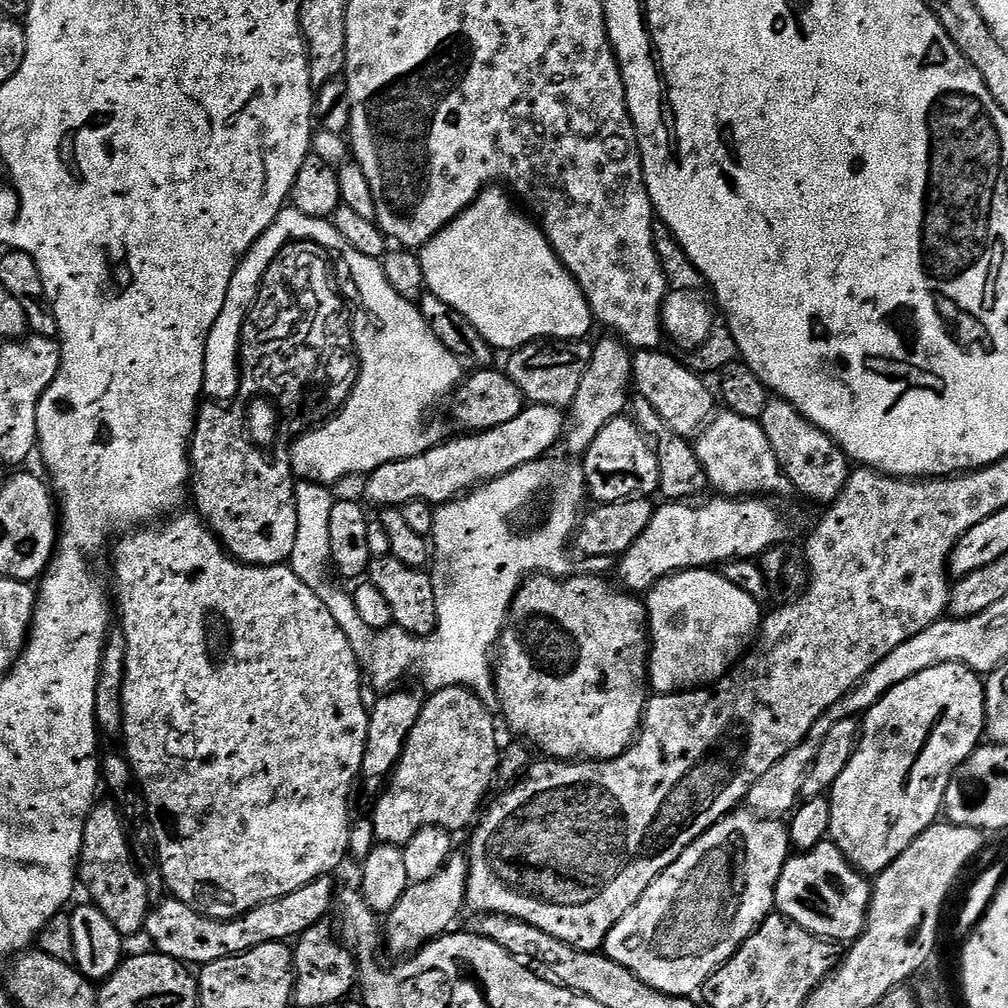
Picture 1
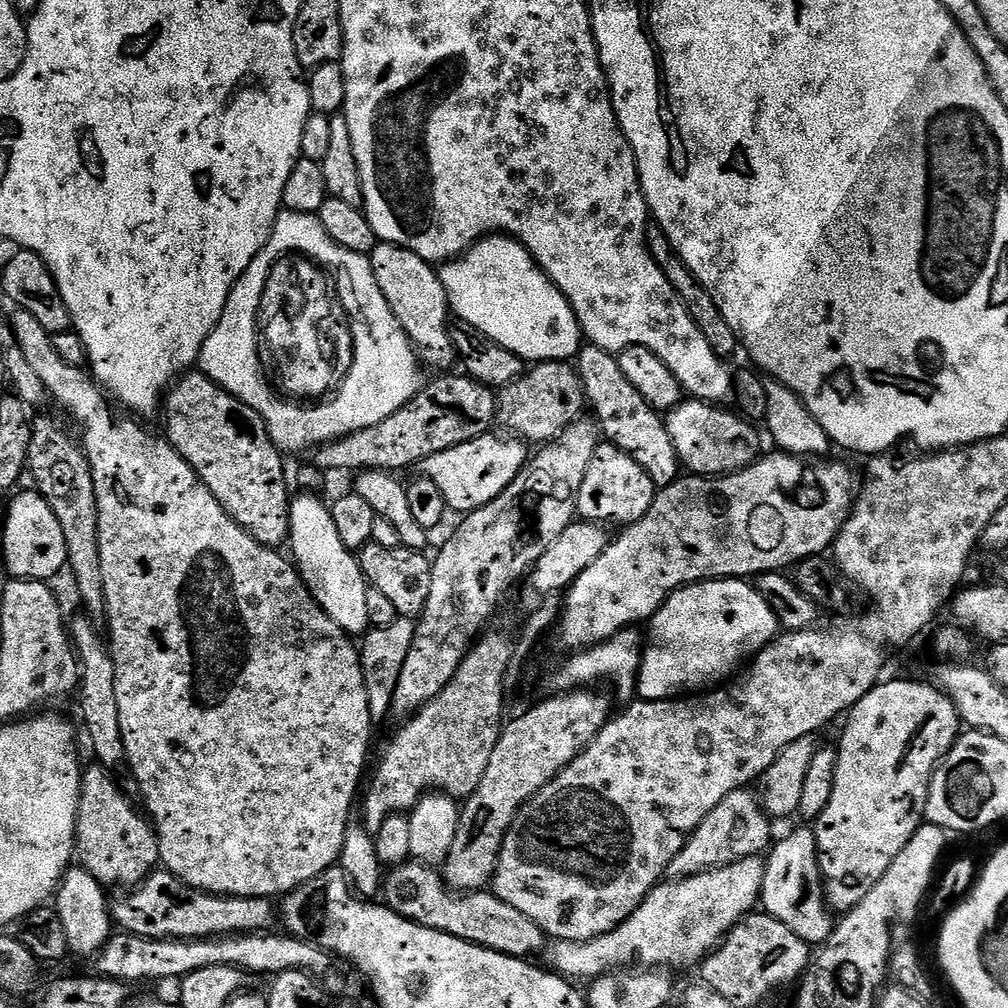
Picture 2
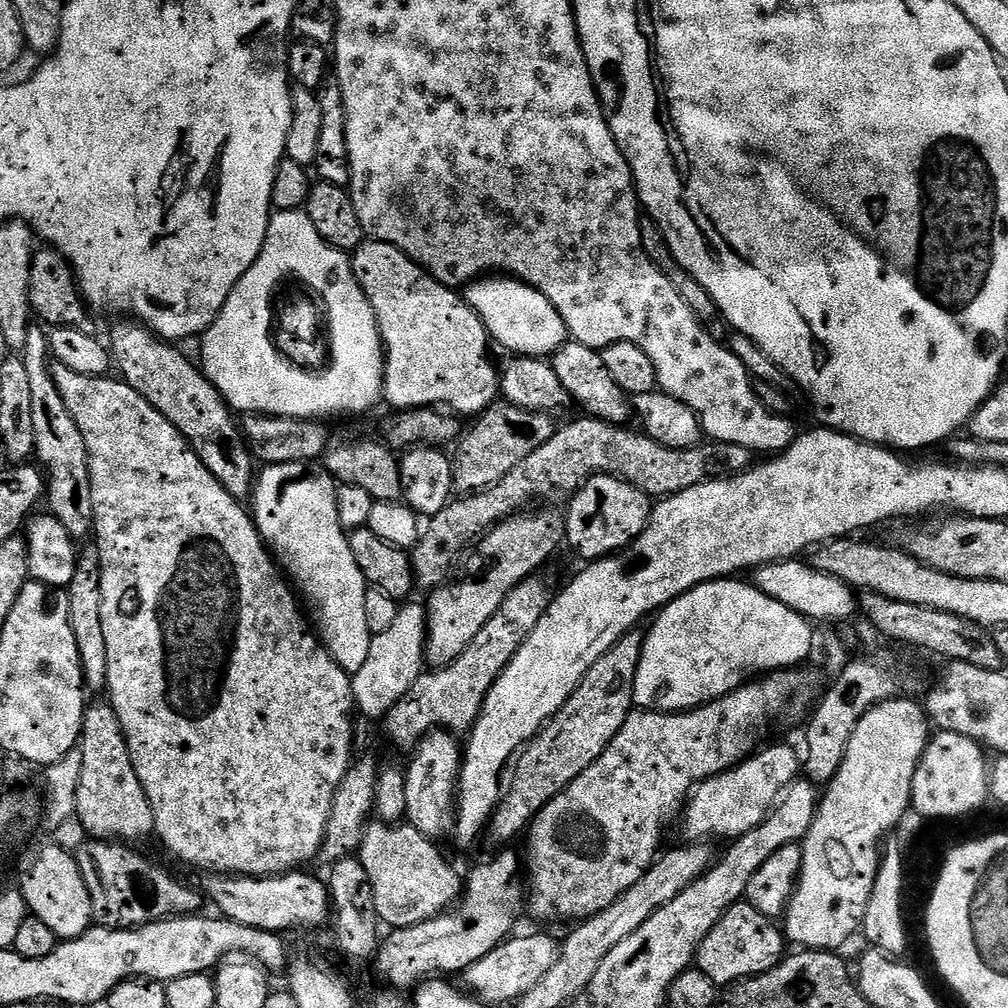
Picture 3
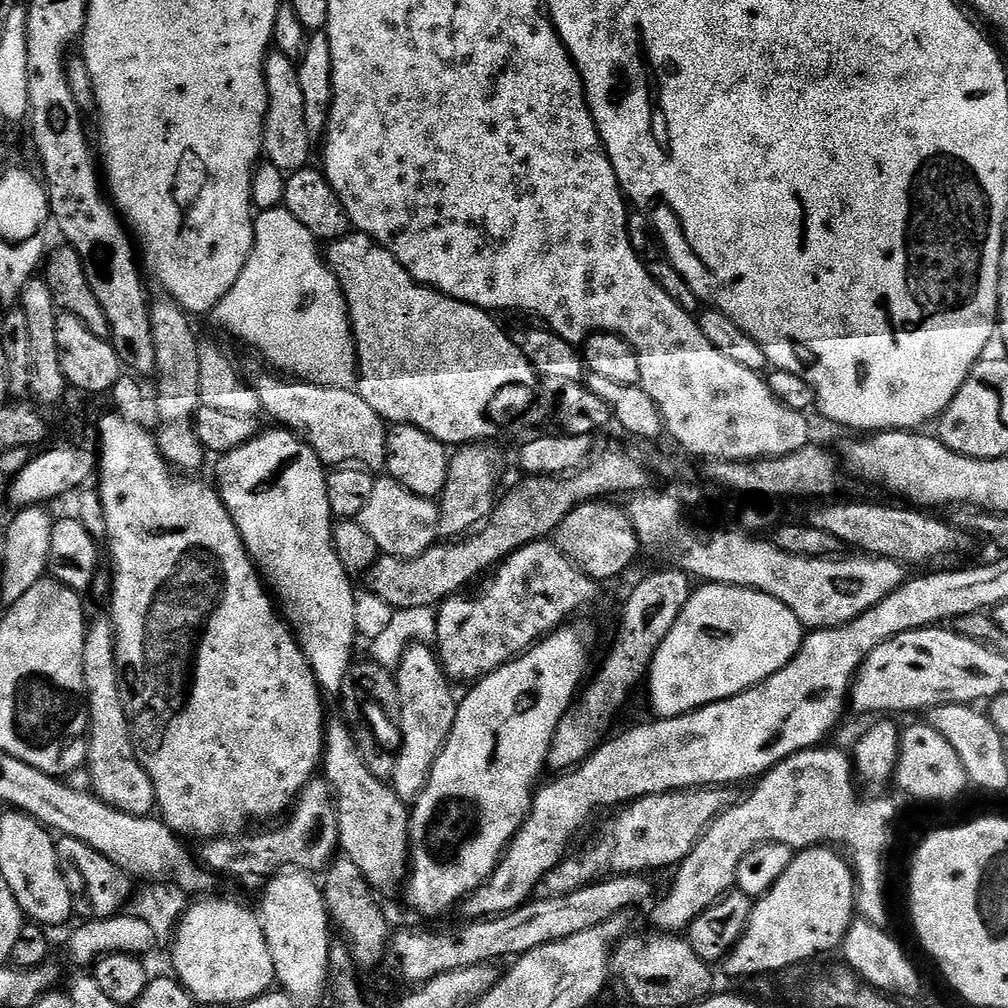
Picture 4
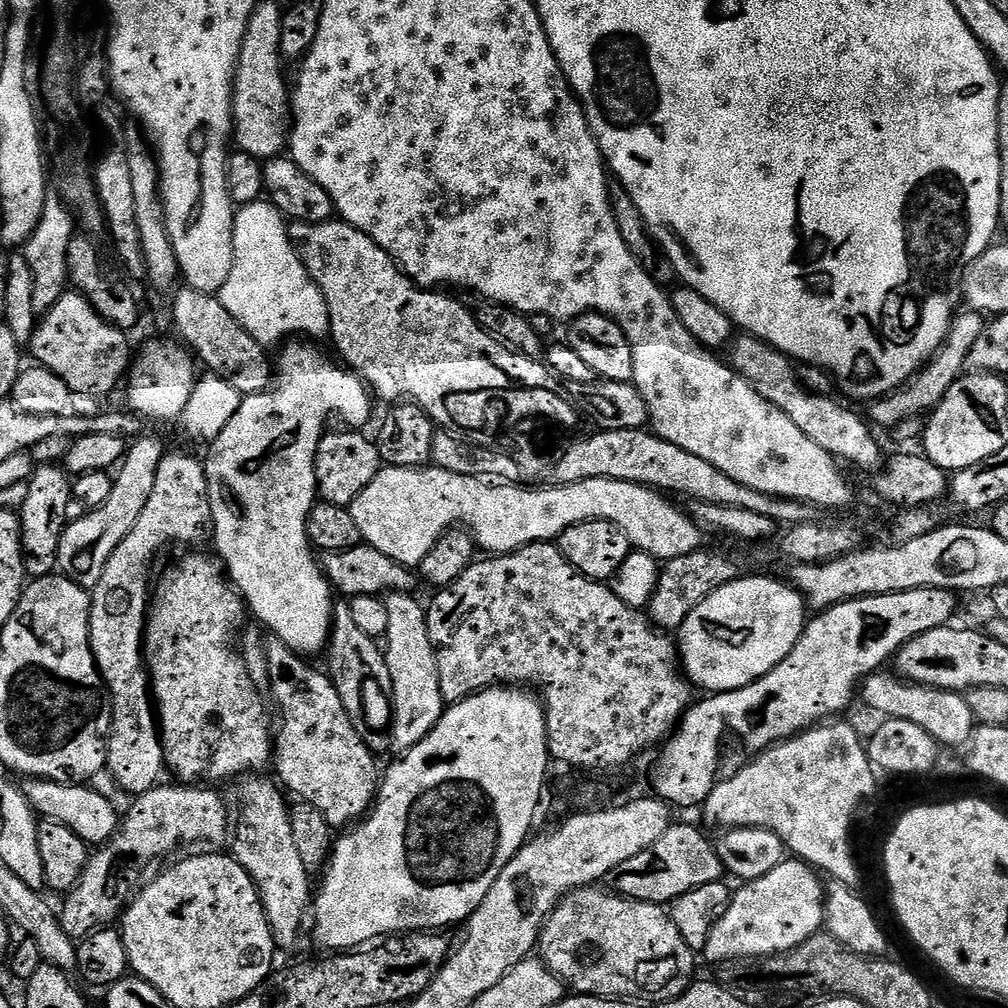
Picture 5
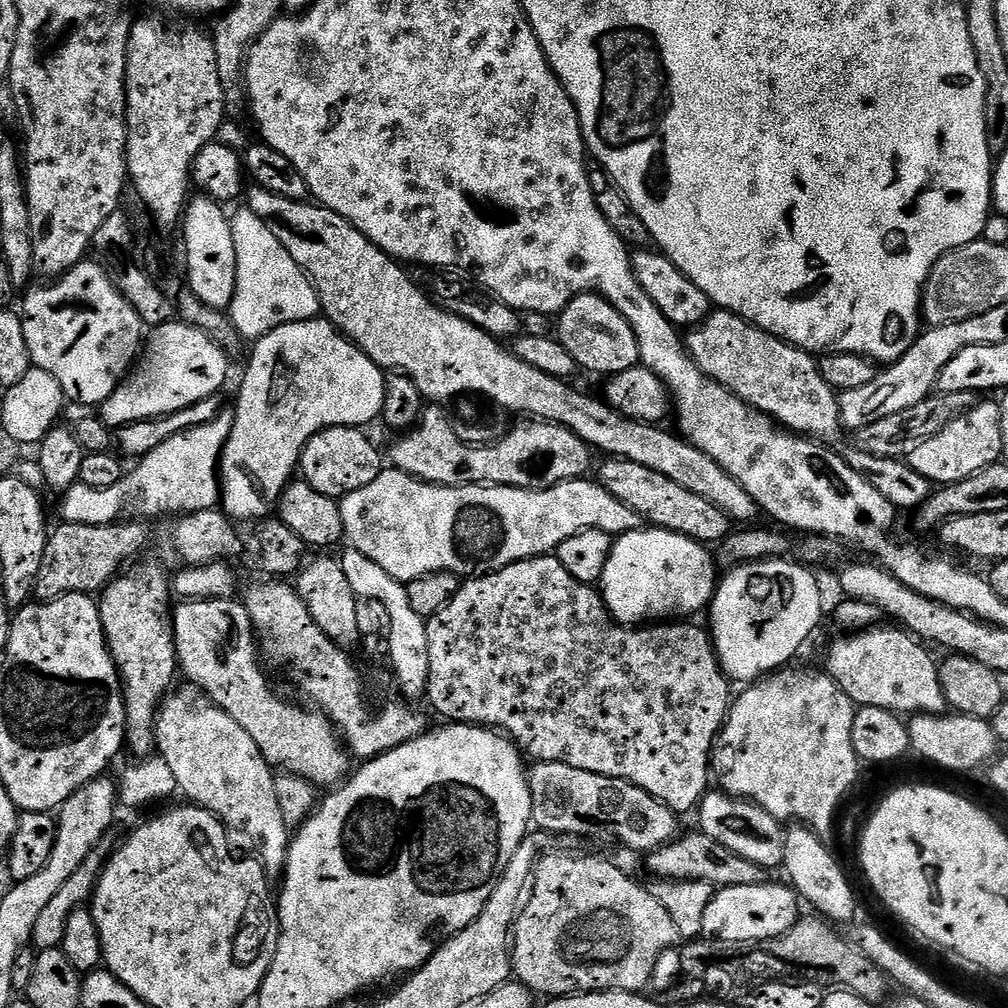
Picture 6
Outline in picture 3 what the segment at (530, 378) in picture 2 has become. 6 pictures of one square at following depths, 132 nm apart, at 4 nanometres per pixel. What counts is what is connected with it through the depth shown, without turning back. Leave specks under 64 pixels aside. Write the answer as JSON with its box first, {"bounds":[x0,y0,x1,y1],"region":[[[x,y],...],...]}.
{"bounds":[454,402,556,494],"region":[[[497,402],[481,412],[472,429],[461,435],[454,451],[454,489],[471,494],[498,483],[518,462],[522,462],[556,433],[553,417],[543,412],[527,412],[507,402]]]}

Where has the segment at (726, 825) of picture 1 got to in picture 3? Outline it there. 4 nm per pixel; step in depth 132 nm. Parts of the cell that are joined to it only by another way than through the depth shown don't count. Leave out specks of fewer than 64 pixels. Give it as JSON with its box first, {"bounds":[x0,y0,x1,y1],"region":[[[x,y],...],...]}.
{"bounds":[462,935,560,1004],"region":[[[513,935],[511,938],[499,944],[486,958],[478,958],[474,966],[470,966],[462,973],[464,980],[463,987],[469,993],[475,994],[479,999],[491,1004],[504,1002],[514,1002],[536,985],[554,966],[557,956],[560,954],[560,944],[552,941],[548,936],[519,936]]]}

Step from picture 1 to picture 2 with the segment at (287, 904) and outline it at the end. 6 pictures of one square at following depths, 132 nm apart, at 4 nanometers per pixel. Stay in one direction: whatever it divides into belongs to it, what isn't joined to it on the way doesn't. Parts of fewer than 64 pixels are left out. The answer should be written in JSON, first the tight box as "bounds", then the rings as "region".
{"bounds":[110,871,278,940],"region":[[[153,871],[137,887],[127,894],[120,894],[111,905],[110,911],[115,927],[129,936],[141,936],[147,940],[206,940],[229,934],[250,932],[267,933],[272,923],[277,923],[278,912],[273,901],[266,896],[215,896],[213,892],[203,892],[186,882],[182,882],[173,872]]]}

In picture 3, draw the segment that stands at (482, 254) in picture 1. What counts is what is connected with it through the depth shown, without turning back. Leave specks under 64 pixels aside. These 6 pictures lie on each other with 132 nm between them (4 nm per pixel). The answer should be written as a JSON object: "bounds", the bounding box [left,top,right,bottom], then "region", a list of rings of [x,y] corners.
{"bounds":[462,274,569,358],"region":[[[503,274],[477,278],[463,289],[462,295],[478,318],[482,318],[489,337],[509,348],[509,353],[548,358],[569,339],[566,322],[562,322],[558,310],[554,310],[554,306],[538,290],[518,279]]]}

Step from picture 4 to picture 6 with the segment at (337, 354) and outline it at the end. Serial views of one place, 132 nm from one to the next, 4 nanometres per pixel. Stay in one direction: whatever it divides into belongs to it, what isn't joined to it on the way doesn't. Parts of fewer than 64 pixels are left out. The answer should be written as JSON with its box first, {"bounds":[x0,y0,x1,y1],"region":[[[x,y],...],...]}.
{"bounds":[230,206,322,342],"region":[[[247,206],[231,213],[230,219],[236,251],[236,289],[230,319],[241,337],[255,342],[283,324],[317,319],[322,309],[311,280],[296,265],[294,258],[290,258],[282,242],[270,234],[266,222],[262,222],[262,218]]]}

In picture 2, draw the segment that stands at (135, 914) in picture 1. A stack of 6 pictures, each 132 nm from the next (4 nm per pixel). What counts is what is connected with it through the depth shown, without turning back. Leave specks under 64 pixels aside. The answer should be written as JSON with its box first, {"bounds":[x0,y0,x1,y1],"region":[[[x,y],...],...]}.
{"bounds":[75,766,160,890],"region":[[[101,766],[85,767],[80,778],[80,801],[76,815],[76,851],[75,859],[79,867],[85,868],[105,889],[131,890],[148,876],[151,876],[160,864],[160,843],[156,829],[143,815],[136,813],[136,808],[127,793],[120,787],[117,777]]]}

